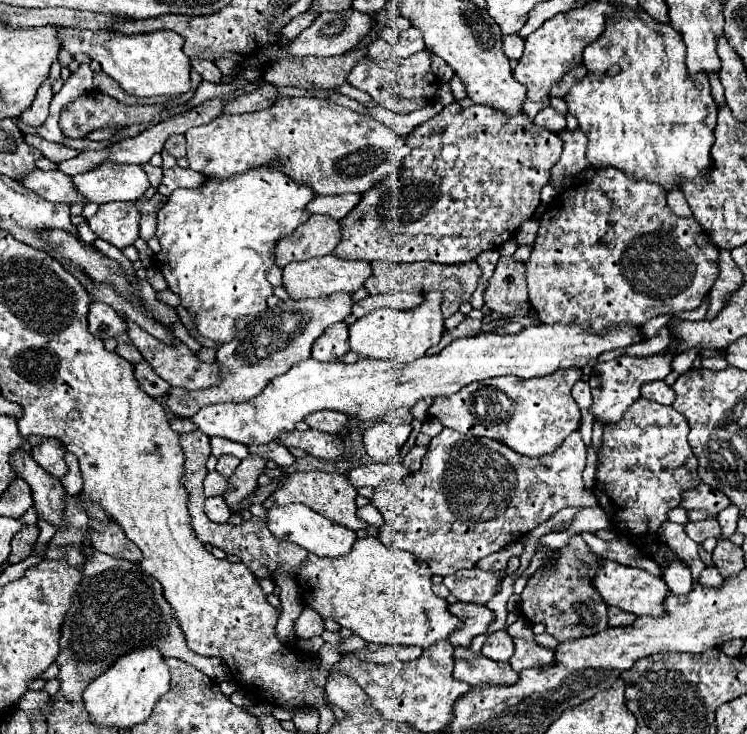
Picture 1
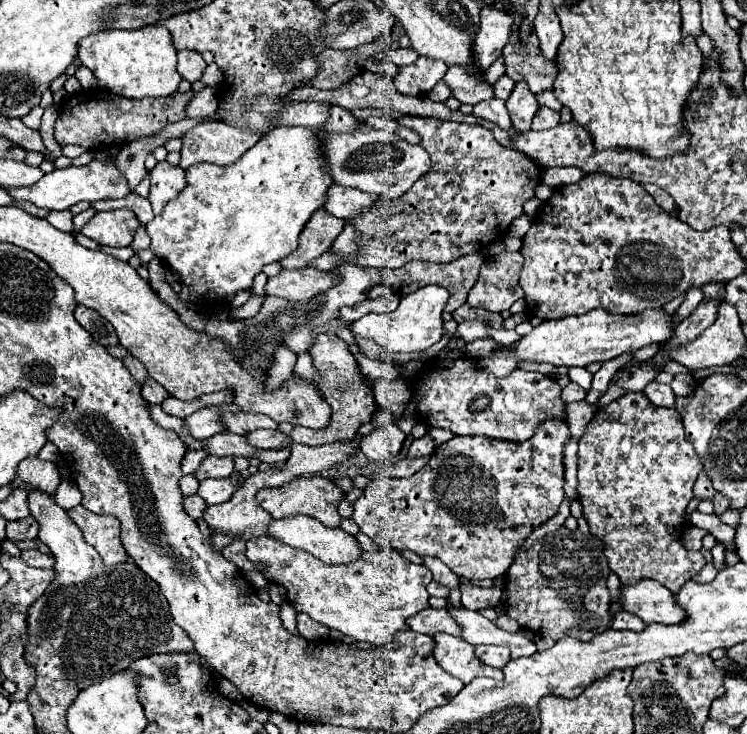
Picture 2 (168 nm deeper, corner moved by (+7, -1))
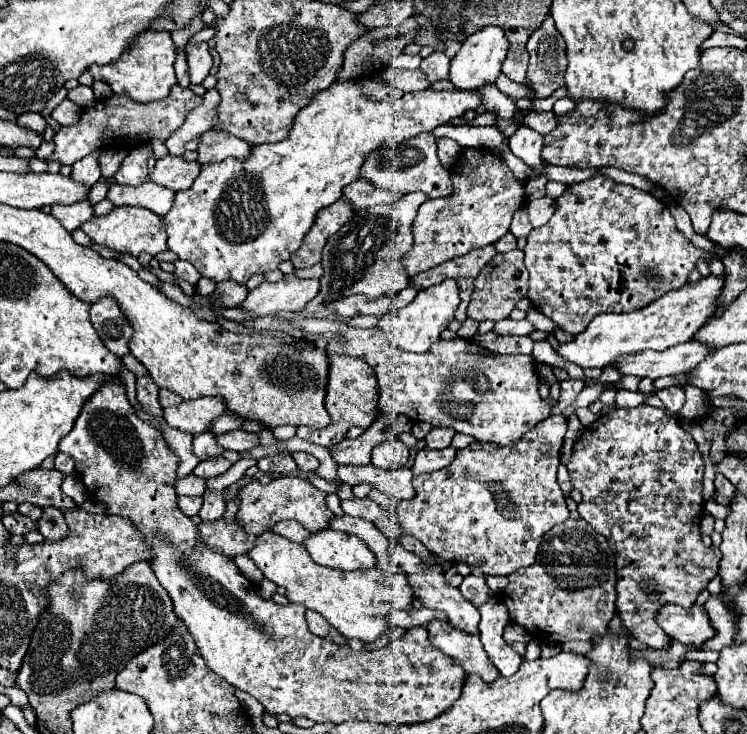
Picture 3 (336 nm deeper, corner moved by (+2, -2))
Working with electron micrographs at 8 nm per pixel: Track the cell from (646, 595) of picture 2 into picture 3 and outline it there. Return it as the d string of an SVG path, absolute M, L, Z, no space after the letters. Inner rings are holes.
M676 604L660 606L660 610L656 612L656 622L670 638L676 638L688 646L700 648L704 640L714 636L708 614L698 604L694 604L692 608L682 608Z

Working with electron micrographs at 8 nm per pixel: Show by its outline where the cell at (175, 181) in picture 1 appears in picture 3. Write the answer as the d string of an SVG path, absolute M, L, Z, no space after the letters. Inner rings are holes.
M166 156L156 162L156 168L150 178L152 178L152 182L156 182L164 188L180 192L180 190L188 190L192 186L198 172L200 172L198 162L186 162L184 158Z

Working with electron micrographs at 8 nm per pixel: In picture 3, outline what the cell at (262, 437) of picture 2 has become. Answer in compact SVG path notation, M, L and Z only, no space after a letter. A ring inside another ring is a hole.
M234 430L234 432L228 432L228 434L220 434L218 436L218 444L226 450L236 450L236 452L246 452L246 450L252 450L260 444L260 436L258 434L252 434L252 432L246 432L246 430Z

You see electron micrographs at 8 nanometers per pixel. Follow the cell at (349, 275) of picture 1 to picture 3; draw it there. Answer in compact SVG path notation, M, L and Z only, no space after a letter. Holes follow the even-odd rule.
M294 274L268 284L262 282L256 290L248 292L242 308L252 316L266 316L274 312L296 312L302 310L318 294L318 280L294 278Z

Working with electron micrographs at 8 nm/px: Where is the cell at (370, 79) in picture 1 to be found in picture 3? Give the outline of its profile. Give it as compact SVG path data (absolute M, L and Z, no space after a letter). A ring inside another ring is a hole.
M436 50L430 56L426 56L420 64L420 70L424 70L424 76L428 78L430 84L438 82L438 80L448 80L448 70L450 70L450 58Z

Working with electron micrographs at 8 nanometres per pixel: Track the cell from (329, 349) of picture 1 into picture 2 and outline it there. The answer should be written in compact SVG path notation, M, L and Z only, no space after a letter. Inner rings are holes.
M317 335L315 345L309 349L313 357L313 367L317 369L317 389L323 395L323 399L331 407L331 421L325 429L293 429L289 437L293 443L303 443L303 445L325 445L325 443L335 443L335 441L349 441L357 435L357 429L371 421L371 415L375 413L375 397L373 389L367 387L365 375L361 373L355 357L349 351L349 345L339 339L337 335ZM345 383L347 385L341 385Z

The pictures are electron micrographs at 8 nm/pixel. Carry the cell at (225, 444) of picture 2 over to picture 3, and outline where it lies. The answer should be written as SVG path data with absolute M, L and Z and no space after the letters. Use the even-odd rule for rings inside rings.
M204 432L194 436L194 454L200 460L210 460L210 458L220 458L224 454L224 448L216 442L216 436L212 432Z

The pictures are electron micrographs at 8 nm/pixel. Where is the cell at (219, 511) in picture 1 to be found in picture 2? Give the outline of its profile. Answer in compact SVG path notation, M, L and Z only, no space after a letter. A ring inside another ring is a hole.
M189 495L189 497L183 497L183 509L193 519L199 519L203 517L203 509L207 509L207 503L199 495Z

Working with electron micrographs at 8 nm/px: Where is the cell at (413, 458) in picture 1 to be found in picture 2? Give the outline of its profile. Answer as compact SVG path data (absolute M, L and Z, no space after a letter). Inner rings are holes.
M427 433L427 435L423 435L421 439L415 439L415 441L411 443L407 457L423 457L423 455L431 455L433 451L435 451L435 441L433 441L433 437Z

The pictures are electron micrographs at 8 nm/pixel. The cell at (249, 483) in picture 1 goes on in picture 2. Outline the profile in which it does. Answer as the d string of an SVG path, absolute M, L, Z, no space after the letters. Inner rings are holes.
M229 477L229 479L205 479L199 485L197 495L207 503L207 505L219 505L231 499L231 495L237 489L237 477Z

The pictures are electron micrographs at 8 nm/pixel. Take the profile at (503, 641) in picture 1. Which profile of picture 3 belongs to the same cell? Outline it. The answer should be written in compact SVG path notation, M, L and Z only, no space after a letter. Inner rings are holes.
M492 596L478 610L481 615L480 640L488 658L500 670L502 676L512 676L522 664L522 658L502 638L504 628L510 622L506 605L500 602L500 596Z

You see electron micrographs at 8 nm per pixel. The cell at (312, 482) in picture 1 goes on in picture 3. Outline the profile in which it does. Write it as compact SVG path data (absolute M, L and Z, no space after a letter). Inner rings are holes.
M296 476L276 478L270 484L260 484L258 480L254 480L242 486L238 498L240 498L240 508L238 508L236 520L240 522L240 526L244 526L248 534L262 534L280 520L296 520L306 530L320 532L328 528L330 520L334 518L334 514L326 506L326 492L318 490L308 480L296 478Z

